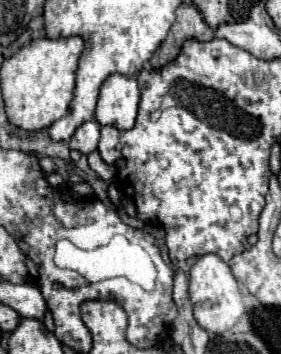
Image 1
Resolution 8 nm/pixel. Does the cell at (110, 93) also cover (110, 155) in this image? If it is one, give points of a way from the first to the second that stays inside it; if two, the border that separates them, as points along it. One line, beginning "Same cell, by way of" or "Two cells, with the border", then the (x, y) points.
Two cells, with the border (101, 126), (113, 125), (114, 127), (116, 127), (116, 129), (119, 129), (120, 132)

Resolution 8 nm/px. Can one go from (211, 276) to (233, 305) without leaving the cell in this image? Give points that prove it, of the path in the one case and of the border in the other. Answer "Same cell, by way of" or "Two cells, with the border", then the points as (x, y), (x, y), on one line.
Same cell, by way of (233, 303)

